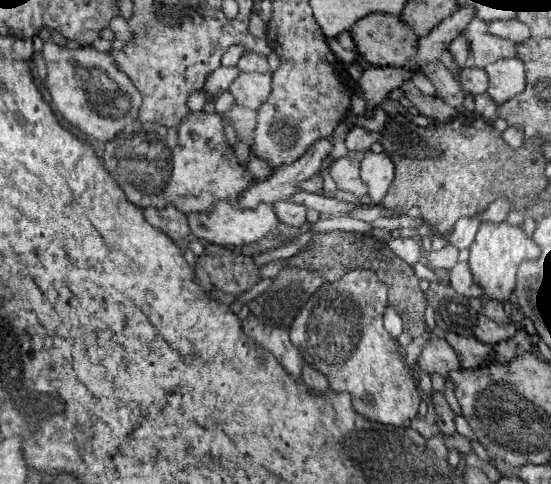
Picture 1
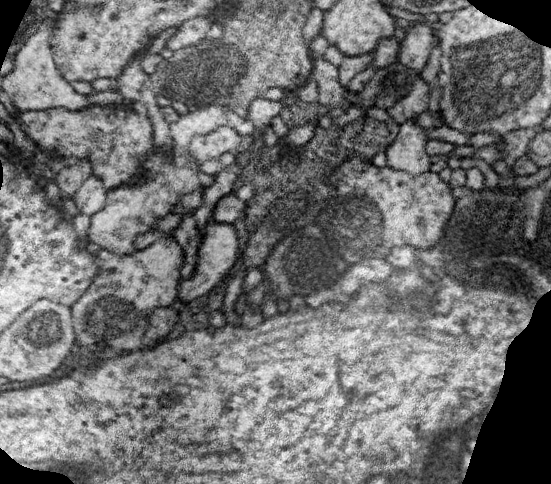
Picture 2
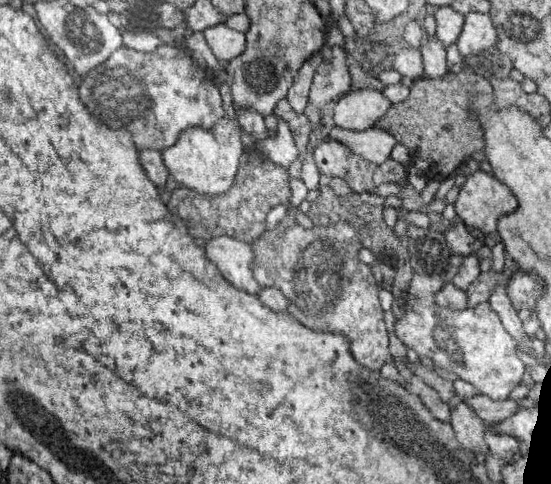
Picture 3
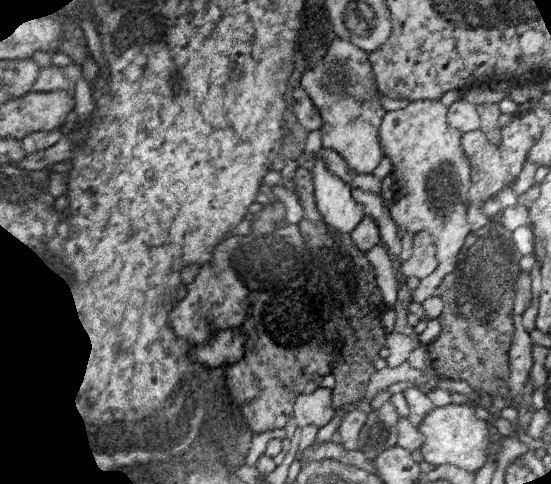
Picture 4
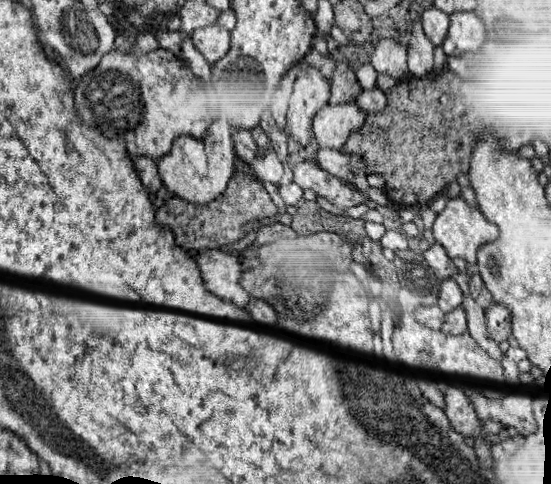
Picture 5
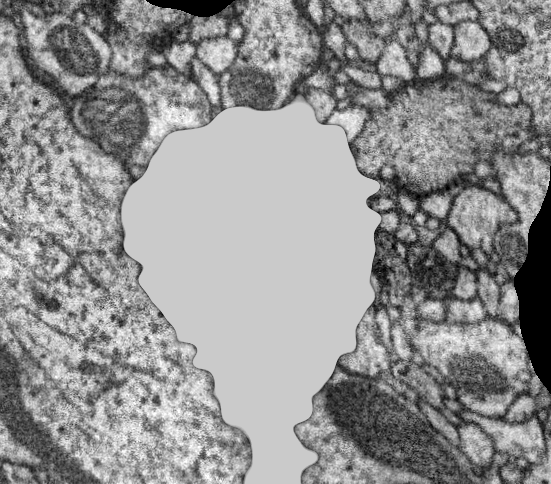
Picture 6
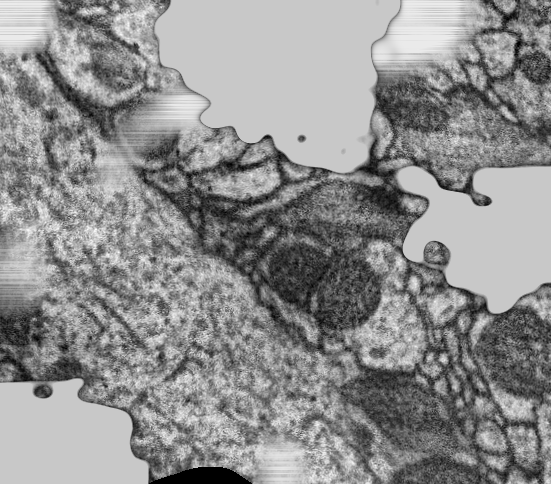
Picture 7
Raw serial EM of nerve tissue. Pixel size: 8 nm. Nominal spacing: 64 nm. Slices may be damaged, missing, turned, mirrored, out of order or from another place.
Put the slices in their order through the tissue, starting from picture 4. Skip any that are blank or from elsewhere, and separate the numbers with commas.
4, 2, 7, 1, 6, 5, 3

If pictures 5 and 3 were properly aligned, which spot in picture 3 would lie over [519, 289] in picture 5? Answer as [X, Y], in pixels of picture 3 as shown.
[543, 256]

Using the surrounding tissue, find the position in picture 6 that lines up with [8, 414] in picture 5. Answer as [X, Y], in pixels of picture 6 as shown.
[18, 454]

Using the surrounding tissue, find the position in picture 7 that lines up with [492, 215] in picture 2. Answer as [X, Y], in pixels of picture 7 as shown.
[415, 415]

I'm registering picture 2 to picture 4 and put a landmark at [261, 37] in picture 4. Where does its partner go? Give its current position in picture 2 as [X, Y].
[124, 396]

